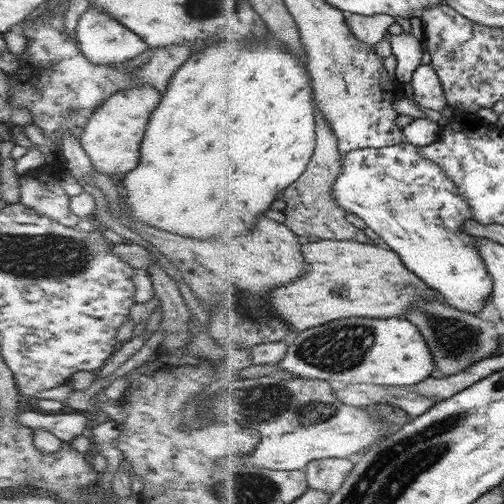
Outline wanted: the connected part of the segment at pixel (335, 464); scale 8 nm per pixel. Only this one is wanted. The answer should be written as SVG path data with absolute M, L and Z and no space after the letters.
M325 458L312 461L307 466L307 477L311 488L337 493L356 468L348 458Z

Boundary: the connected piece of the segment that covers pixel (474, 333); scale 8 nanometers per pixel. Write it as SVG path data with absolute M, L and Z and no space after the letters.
M424 300L418 308L413 308L409 314L400 316L415 322L420 330L423 330L424 336L428 339L428 344L432 347L434 358L436 358L436 366L438 374L441 376L454 376L471 369L472 364L486 360L499 353L498 337L500 336L494 327L494 323L483 320L469 312L464 312L459 308L453 307L448 303L442 303L439 300Z

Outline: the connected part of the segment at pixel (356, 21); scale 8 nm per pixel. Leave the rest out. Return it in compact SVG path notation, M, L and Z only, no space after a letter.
M352 13L349 22L354 33L371 46L376 46L388 34L393 34L398 29L398 20L395 16L388 14L366 16L365 14Z

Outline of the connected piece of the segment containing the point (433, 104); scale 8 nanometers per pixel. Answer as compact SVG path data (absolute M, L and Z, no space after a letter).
M431 63L420 66L410 83L419 106L438 112L442 112L450 106L445 94L444 83Z

